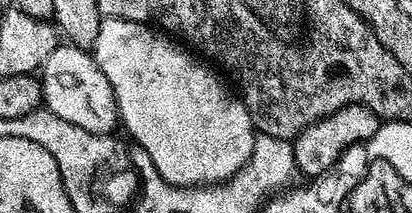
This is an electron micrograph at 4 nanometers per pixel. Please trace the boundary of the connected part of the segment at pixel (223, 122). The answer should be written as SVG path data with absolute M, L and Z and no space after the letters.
M110 17L101 20L96 36L94 56L114 91L119 124L122 129L124 125L125 131L133 137L131 140L150 155L150 163L154 163L158 175L162 175L166 183L195 187L228 181L254 151L258 130L252 124L252 116L239 96L216 78L215 68L207 69L199 56L191 57L187 48L179 49L174 42L167 41L163 32L147 28L152 27L143 21Z

